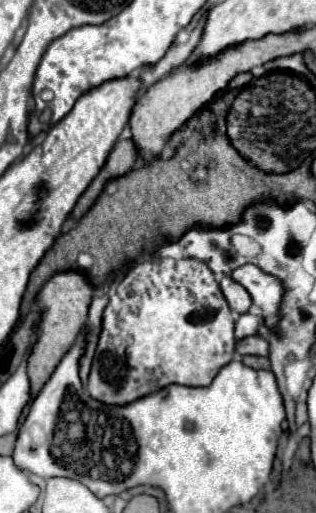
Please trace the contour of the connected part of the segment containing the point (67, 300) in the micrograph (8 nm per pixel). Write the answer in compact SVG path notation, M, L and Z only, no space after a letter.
M61 272L55 274L39 292L37 304L41 312L39 322L39 336L35 344L31 346L31 354L27 358L27 374L31 382L31 398L39 394L43 384L49 380L61 358L69 352L69 348L75 344L77 336L81 334L85 322L87 322L87 308L91 304L93 286L81 272Z

